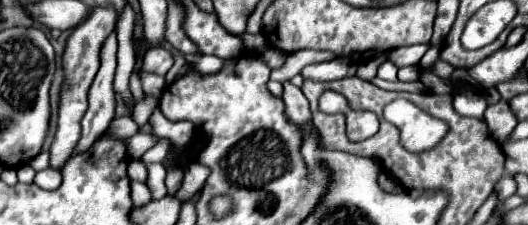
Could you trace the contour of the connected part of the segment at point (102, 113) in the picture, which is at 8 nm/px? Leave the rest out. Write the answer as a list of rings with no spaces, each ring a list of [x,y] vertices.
[[[112,33],[102,47],[102,67],[90,89],[90,105],[82,117],[82,137],[78,143],[78,151],[82,153],[94,139],[108,129],[116,113],[116,91],[114,91],[114,71],[116,71],[116,33]]]

